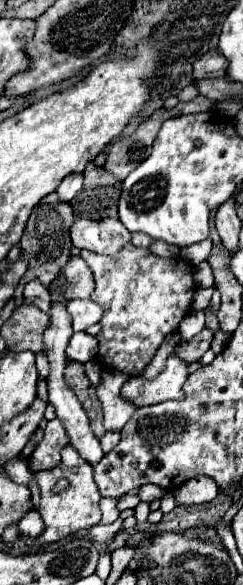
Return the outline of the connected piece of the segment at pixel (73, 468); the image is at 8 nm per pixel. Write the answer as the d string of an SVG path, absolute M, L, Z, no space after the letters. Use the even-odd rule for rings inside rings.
M70 445L62 449L62 463L58 467L54 467L50 471L38 471L36 473L36 483L38 483L38 489L40 489L40 507L36 511L42 515L44 531L42 531L42 535L38 535L38 539L30 547L32 551L44 547L46 543L58 541L58 539L62 539L66 535L72 535L72 533L76 533L80 529L92 527L92 525L96 525L100 521L100 507L98 507L100 493L98 493L98 487L96 487L92 475L94 475L92 467ZM60 477L68 479L70 487L64 493L54 495L50 489L56 485L56 481Z

